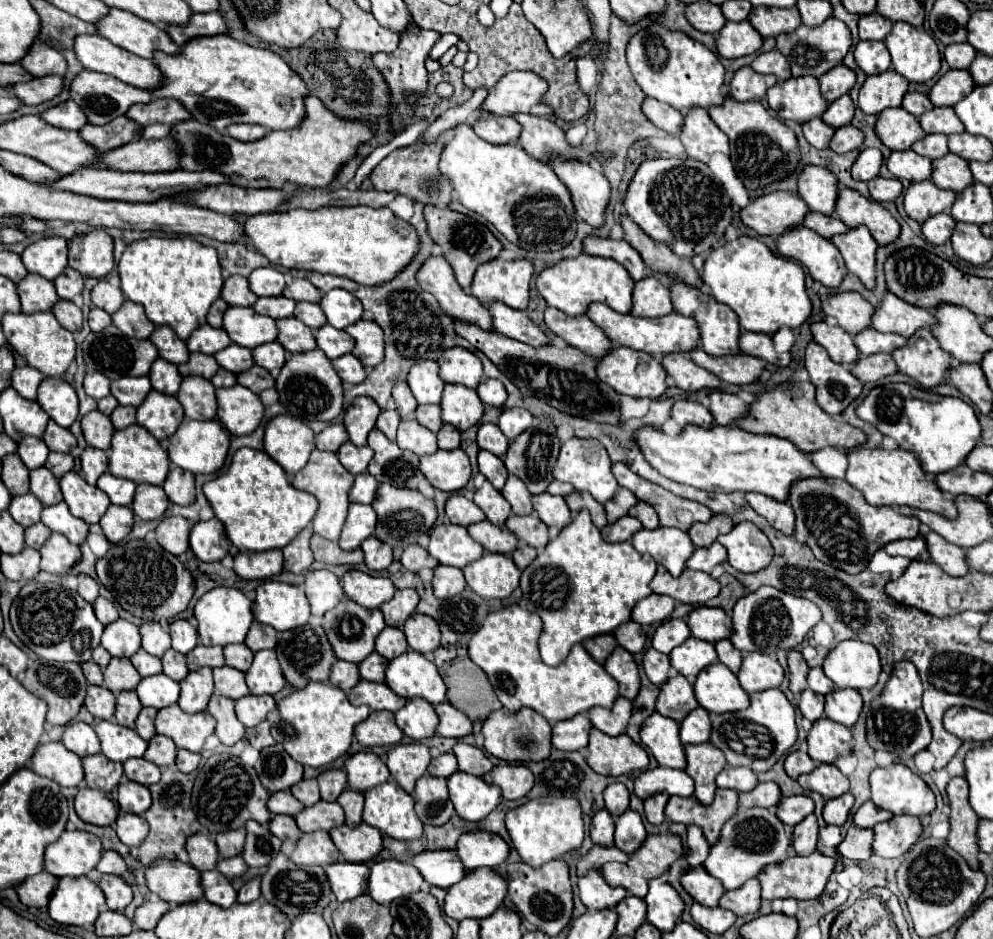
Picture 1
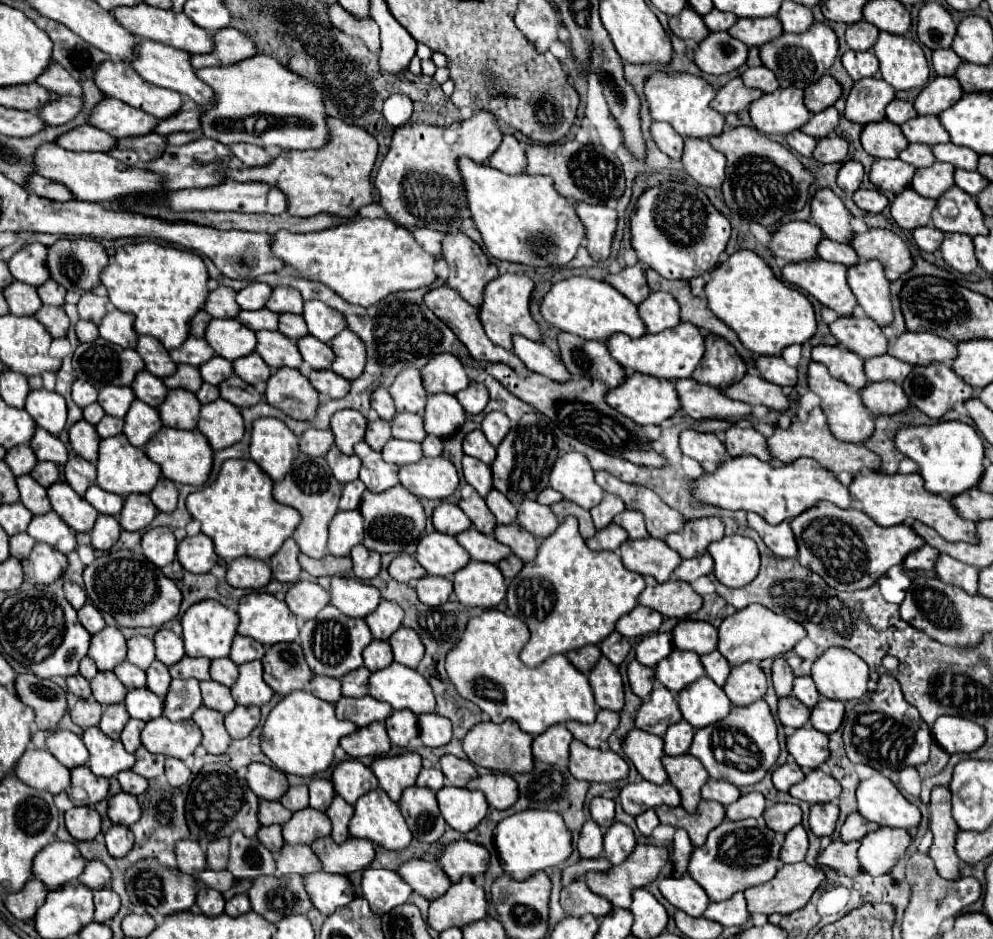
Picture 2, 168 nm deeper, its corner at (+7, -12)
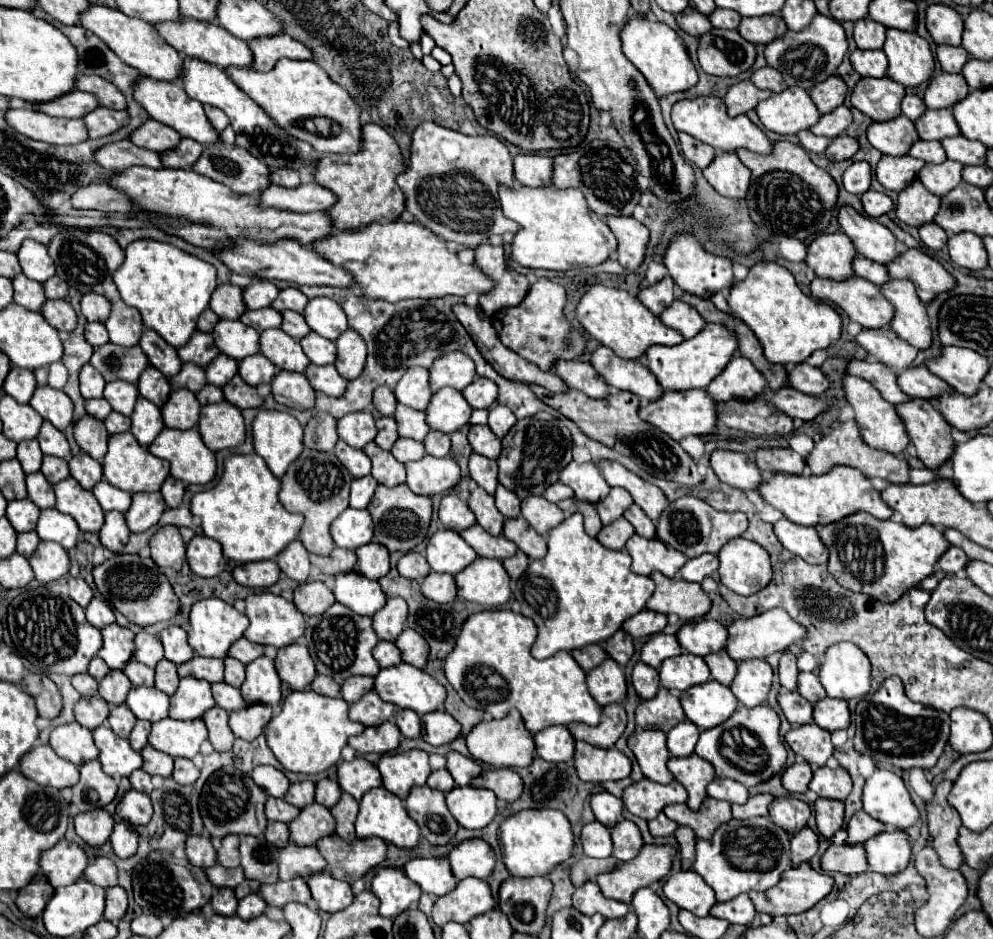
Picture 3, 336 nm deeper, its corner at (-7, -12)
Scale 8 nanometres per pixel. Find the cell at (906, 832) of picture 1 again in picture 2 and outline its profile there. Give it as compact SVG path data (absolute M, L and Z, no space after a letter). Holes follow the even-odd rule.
M879 827L861 839L859 863L869 875L885 875L905 855L911 835L905 829Z

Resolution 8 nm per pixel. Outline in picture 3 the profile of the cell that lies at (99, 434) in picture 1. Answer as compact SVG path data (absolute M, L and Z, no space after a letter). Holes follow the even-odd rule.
M83 415L83 419L75 421L75 441L77 445L91 457L103 459L107 451L107 429L105 423L93 419L91 415Z

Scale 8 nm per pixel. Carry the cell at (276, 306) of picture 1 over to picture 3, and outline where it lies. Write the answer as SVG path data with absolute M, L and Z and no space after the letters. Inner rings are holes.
M265 307L265 309L257 309L257 311L247 309L247 311L241 315L241 321L243 321L243 323L249 321L253 327L265 331L265 329L269 329L269 327L279 327L283 319L281 319L281 313L279 313L279 311L275 311L273 307Z

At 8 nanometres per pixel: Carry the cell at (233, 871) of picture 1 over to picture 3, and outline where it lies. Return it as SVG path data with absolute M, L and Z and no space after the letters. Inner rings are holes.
M213 865L213 867L209 867L209 869L205 869L205 873L207 873L207 877L209 877L209 881L215 885L215 887L237 887L243 879L245 879L245 875L243 875L243 869L241 867L235 867L235 869L227 869L227 867L223 867L223 865Z

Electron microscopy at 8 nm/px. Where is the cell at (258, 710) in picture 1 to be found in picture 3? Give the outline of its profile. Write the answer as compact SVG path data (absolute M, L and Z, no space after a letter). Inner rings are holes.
M247 705L239 711L229 713L229 727L235 737L251 741L263 733L269 719L271 719L269 705Z

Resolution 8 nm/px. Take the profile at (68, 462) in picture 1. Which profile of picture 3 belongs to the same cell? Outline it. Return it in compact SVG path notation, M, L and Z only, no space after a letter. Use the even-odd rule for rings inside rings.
M45 455L43 457L43 465L41 465L41 473L45 475L45 479L55 485L63 479L69 477L69 465L65 459L59 459L59 457L49 457Z

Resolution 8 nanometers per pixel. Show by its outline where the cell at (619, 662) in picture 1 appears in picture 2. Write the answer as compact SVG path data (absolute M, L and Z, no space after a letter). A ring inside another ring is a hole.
M601 657L597 667L591 669L589 673L589 683L593 687L597 705L601 709L609 709L609 711L621 711L623 709L623 677L619 673L619 669L609 663L609 659Z

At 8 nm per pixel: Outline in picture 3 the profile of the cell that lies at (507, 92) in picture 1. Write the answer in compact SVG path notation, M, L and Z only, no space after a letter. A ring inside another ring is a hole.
M421 123L413 133L409 169L397 177L397 185L405 193L407 211L417 217L417 223L445 241L475 249L489 243L491 235L519 229L499 207L499 185L515 187L515 175L509 149L495 135L469 137L437 123Z

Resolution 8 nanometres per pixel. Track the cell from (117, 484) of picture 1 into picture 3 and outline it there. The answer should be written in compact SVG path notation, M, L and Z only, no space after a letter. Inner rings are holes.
M99 481L93 489L93 495L99 499L103 511L119 511L125 513L131 505L131 493L121 491L113 485L109 485L107 481Z

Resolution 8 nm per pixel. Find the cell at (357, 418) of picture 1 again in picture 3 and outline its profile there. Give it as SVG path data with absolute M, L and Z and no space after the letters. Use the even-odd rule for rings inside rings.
M357 411L357 413L345 415L343 419L339 419L337 433L347 445L355 449L363 449L369 441L375 439L377 427L369 411Z

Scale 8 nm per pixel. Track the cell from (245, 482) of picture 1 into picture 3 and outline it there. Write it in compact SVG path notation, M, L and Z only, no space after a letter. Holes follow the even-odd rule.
M229 455L223 463L219 483L207 491L195 493L191 497L189 511L201 519L203 533L219 541L227 559L237 563L275 559L279 551L297 537L303 525L303 515L285 511L277 493L279 479L267 471L267 465L259 459L259 455Z

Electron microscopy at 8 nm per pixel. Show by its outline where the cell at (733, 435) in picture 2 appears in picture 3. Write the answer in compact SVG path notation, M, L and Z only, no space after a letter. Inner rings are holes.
M759 449L755 453L755 463L763 473L805 473L805 457L791 449Z

